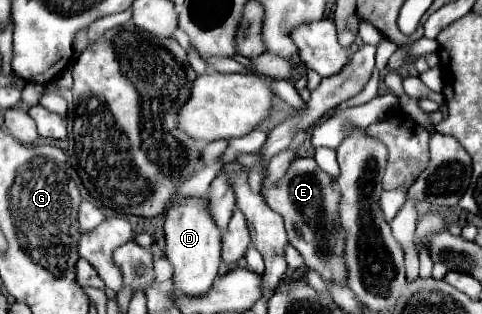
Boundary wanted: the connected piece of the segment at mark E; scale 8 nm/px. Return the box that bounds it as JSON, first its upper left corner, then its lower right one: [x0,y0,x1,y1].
[265,159,347,285]

